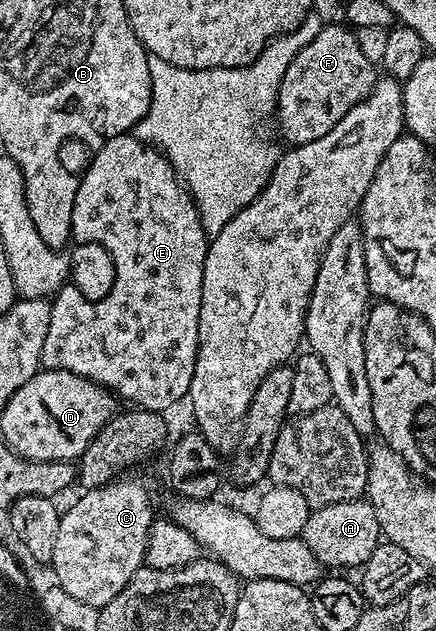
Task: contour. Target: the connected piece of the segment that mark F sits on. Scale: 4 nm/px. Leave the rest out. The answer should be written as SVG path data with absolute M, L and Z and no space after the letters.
M324 24L317 39L293 55L293 63L289 63L279 84L273 121L279 124L279 133L288 141L286 144L304 145L321 139L321 135L329 135L348 111L371 94L377 80L375 69L376 62L365 59L354 32L346 24Z

